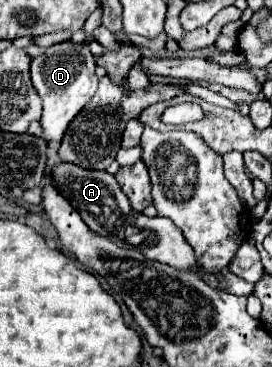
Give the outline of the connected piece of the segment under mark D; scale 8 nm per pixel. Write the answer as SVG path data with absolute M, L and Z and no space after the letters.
M58 43L46 49L42 57L32 59L30 63L30 79L36 89L36 93L42 97L42 117L40 125L44 131L46 141L62 141L62 135L66 127L70 125L70 119L82 111L82 107L92 99L98 87L98 77L94 73L96 61L84 43Z

